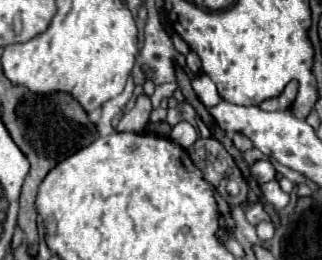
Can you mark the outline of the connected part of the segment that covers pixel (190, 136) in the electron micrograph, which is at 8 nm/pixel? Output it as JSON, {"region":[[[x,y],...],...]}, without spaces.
{"region":[[[180,121],[178,125],[174,125],[172,133],[170,133],[170,139],[176,145],[182,145],[182,149],[188,149],[196,141],[196,137],[198,137],[196,129],[190,123],[186,123],[186,121]]]}

